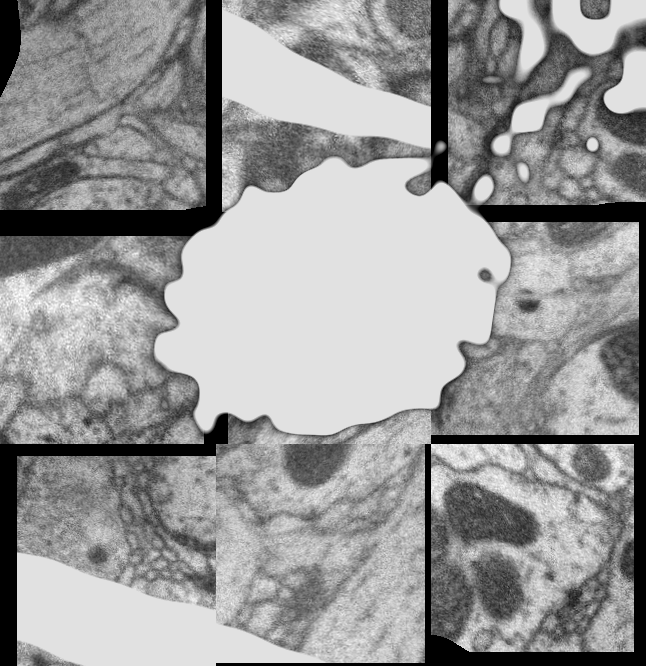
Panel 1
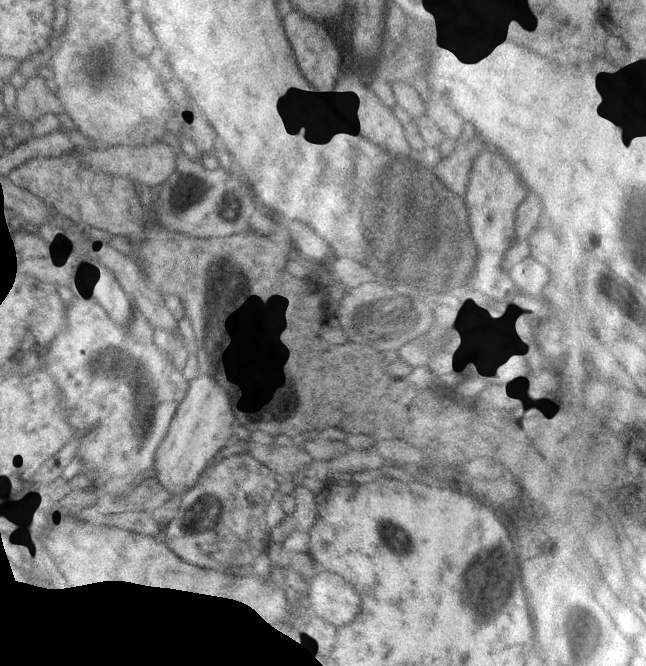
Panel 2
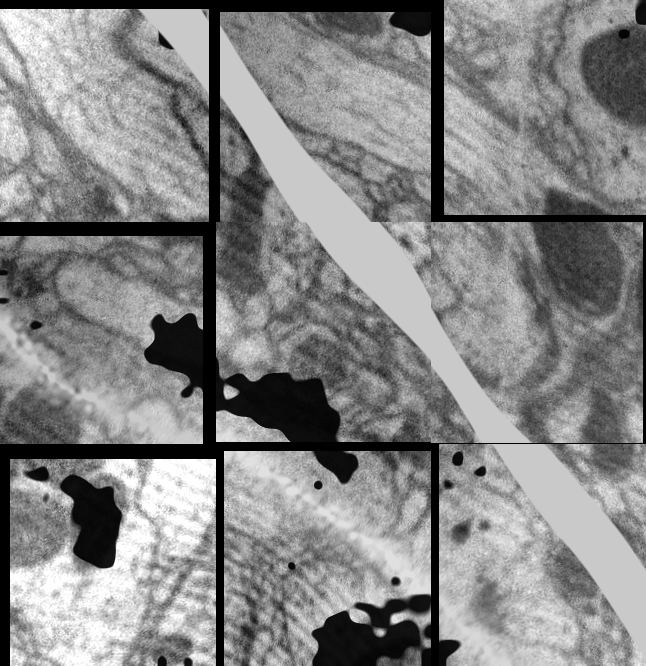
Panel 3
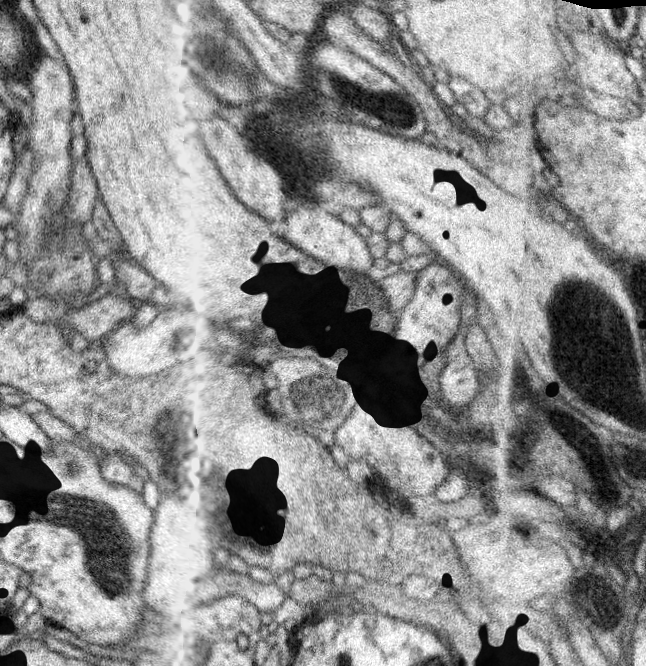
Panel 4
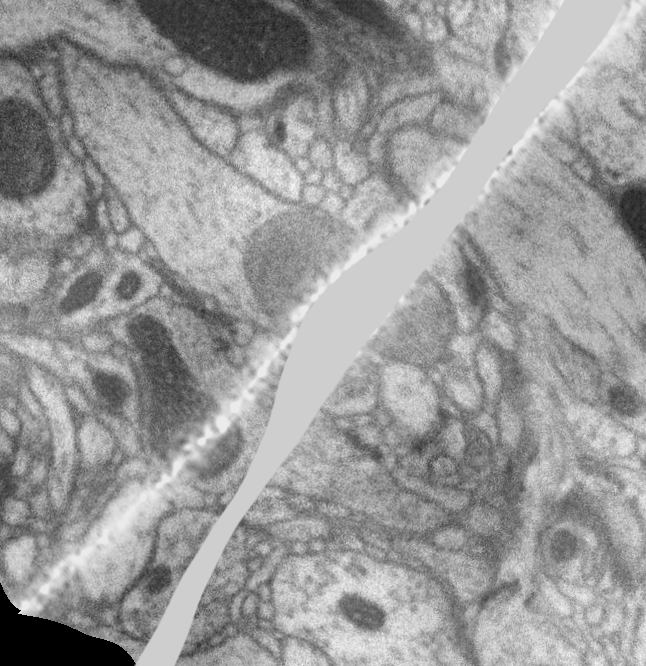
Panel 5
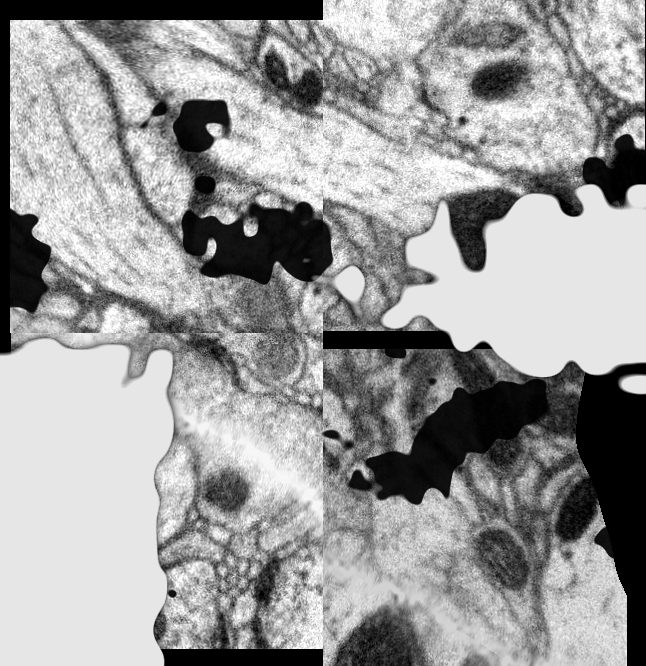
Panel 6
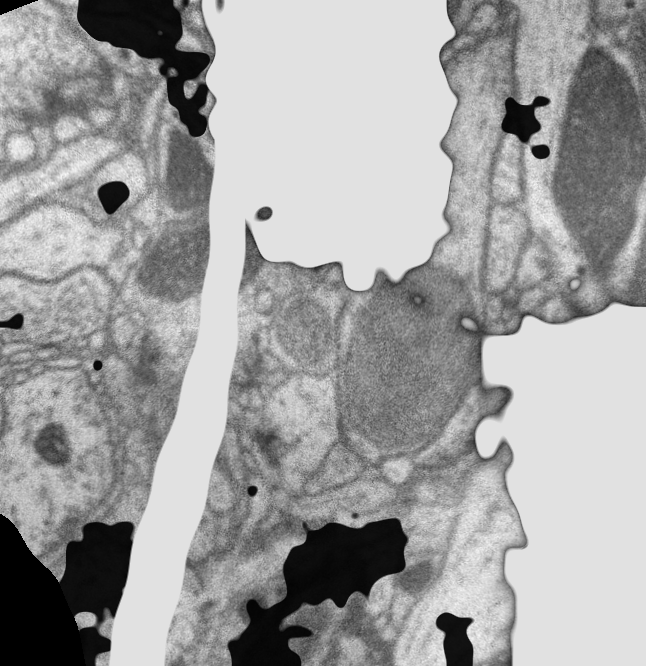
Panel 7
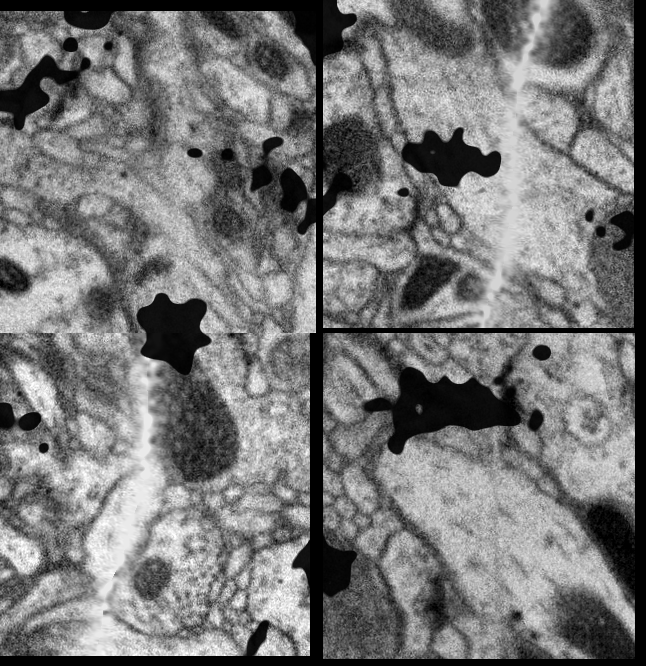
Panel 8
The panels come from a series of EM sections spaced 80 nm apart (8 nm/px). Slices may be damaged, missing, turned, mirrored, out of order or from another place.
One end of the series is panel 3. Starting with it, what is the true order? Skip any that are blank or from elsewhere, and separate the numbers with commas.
3, 1, 6, 4, 2, 8, 5, 7

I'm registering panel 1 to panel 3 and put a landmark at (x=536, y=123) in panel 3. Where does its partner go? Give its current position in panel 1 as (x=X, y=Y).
(x=371, y=524)

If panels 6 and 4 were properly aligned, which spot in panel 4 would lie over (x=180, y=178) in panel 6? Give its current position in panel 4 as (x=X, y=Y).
(x=264, y=178)

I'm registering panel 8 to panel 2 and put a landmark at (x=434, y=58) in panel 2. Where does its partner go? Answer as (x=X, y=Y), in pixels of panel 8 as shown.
(x=358, y=448)

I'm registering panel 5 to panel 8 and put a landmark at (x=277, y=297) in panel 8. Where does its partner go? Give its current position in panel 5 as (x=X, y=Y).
(x=617, y=618)

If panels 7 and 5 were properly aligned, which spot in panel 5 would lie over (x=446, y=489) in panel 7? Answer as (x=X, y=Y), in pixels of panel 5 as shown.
(x=513, y=312)

